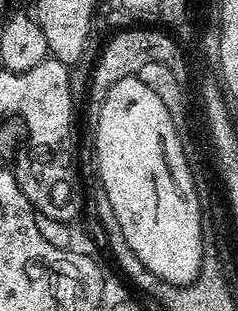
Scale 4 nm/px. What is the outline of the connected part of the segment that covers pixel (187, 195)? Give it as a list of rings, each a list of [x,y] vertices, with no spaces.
[[[129,75],[120,81],[116,81],[116,85],[112,85],[100,101],[99,107],[102,108],[98,111],[98,128],[94,131],[94,151],[98,154],[97,182],[104,189],[104,193],[108,193],[108,202],[112,204],[112,213],[116,213],[116,221],[120,221],[120,233],[124,233],[124,241],[128,241],[128,249],[132,249],[132,253],[136,253],[136,257],[140,257],[142,264],[152,273],[156,273],[158,279],[164,283],[171,283],[173,287],[188,285],[202,268],[201,219],[204,211],[198,204],[192,164],[190,165],[189,161],[186,160],[186,151],[182,148],[182,139],[178,136],[177,129],[174,128],[177,127],[176,120],[168,113],[168,109],[164,109],[164,101],[160,101],[160,97],[156,97],[156,93],[152,89],[148,89],[148,85],[144,85],[144,81],[140,81],[137,75]]]

